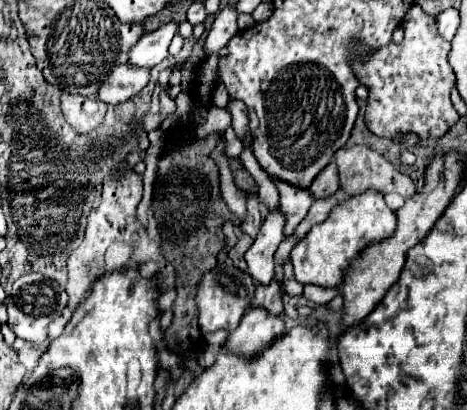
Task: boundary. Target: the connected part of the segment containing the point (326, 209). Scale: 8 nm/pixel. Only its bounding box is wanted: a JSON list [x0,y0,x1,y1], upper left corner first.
[306,197,336,225]

